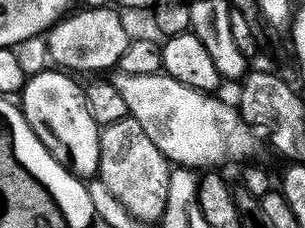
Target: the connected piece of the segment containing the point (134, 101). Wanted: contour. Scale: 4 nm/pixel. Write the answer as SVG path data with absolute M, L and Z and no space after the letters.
M120 72L117 75L117 78L114 78L114 85L118 88L118 92L122 92L122 100L126 100L126 108L130 117L138 120L138 124L142 124L146 136L150 136L150 140L158 144L158 148L167 156L169 163L181 162L184 166L216 168L219 167L219 162L251 156L252 149L256 146L255 140L252 139L253 131L240 117L240 111L235 105L227 106L226 103L219 102L218 99L211 98L208 94L203 94L203 89L179 82L165 72L155 74Z

